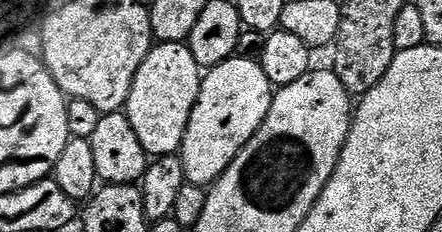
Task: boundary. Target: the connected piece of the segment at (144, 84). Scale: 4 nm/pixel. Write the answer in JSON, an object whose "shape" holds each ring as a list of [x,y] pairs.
{"shape":[[[160,43],[155,47],[159,48],[153,49],[152,52],[150,49],[144,55],[131,77],[131,86],[127,89],[125,101],[125,115],[129,126],[133,130],[133,134],[137,134],[137,142],[143,147],[148,157],[171,158],[178,153],[179,146],[183,141],[185,126],[187,125],[191,108],[195,105],[197,88],[194,83],[191,85],[191,72],[193,73],[193,68],[185,59],[179,44]]]}

